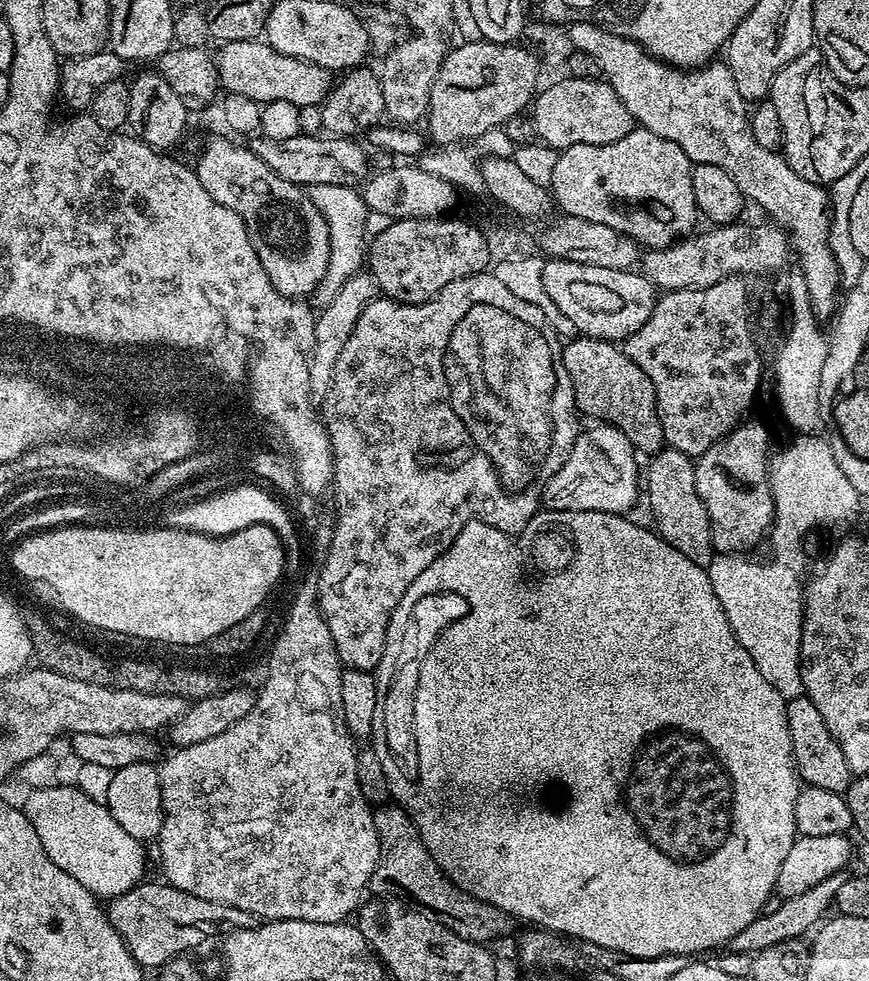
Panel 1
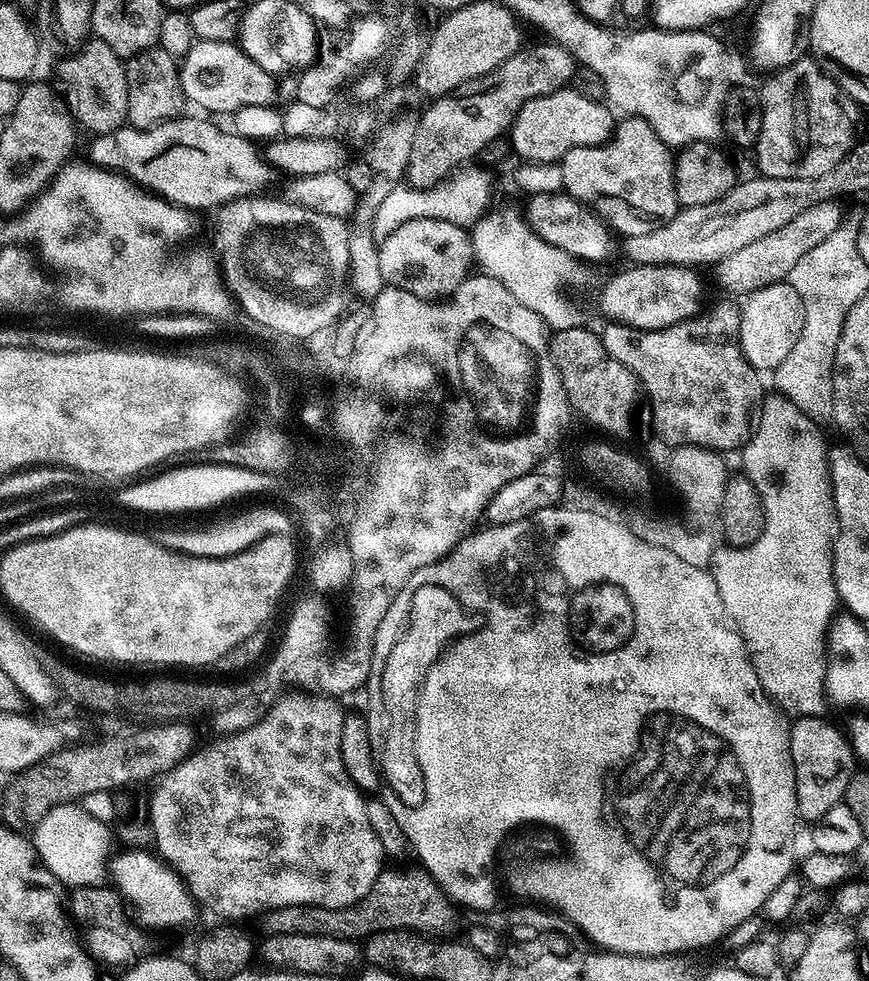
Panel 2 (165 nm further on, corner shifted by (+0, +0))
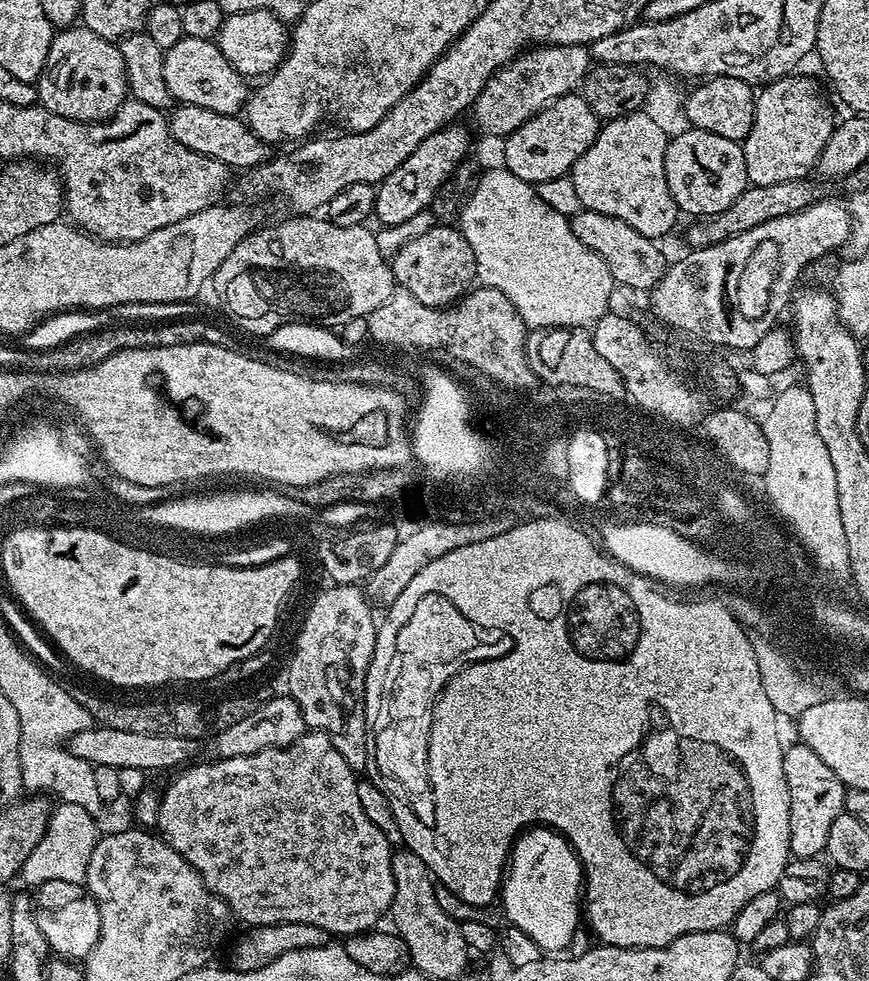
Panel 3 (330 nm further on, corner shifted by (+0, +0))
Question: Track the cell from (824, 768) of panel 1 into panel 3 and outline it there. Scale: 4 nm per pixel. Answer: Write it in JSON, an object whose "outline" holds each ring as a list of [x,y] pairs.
{"outline":[[[793,742],[792,745],[789,743],[785,747],[782,774],[786,774],[786,790],[790,794],[790,846],[788,850],[797,861],[808,862],[811,861],[811,856],[818,854],[820,856],[825,851],[830,826],[839,815],[845,813],[846,786],[842,782],[842,778],[838,778],[838,774],[834,774],[834,770],[830,770],[830,766],[826,766],[826,762],[822,762],[822,758],[818,758],[818,754],[814,754],[814,750],[810,750],[810,746],[799,742]]]}

